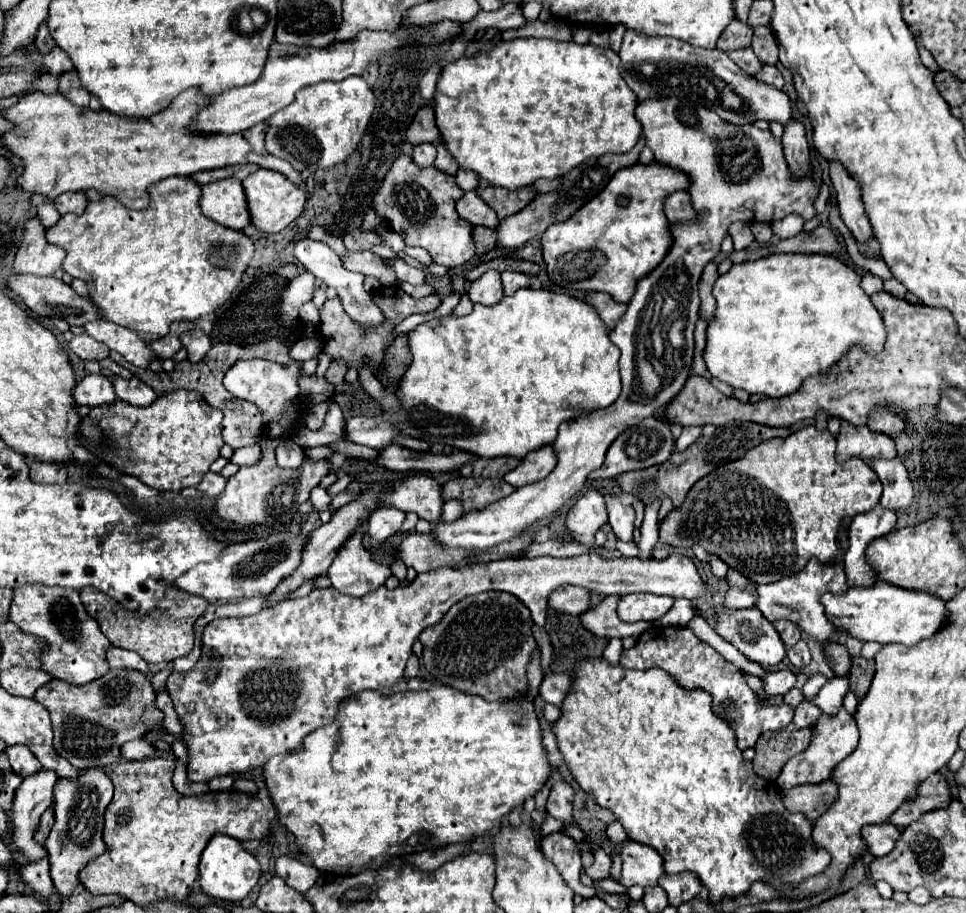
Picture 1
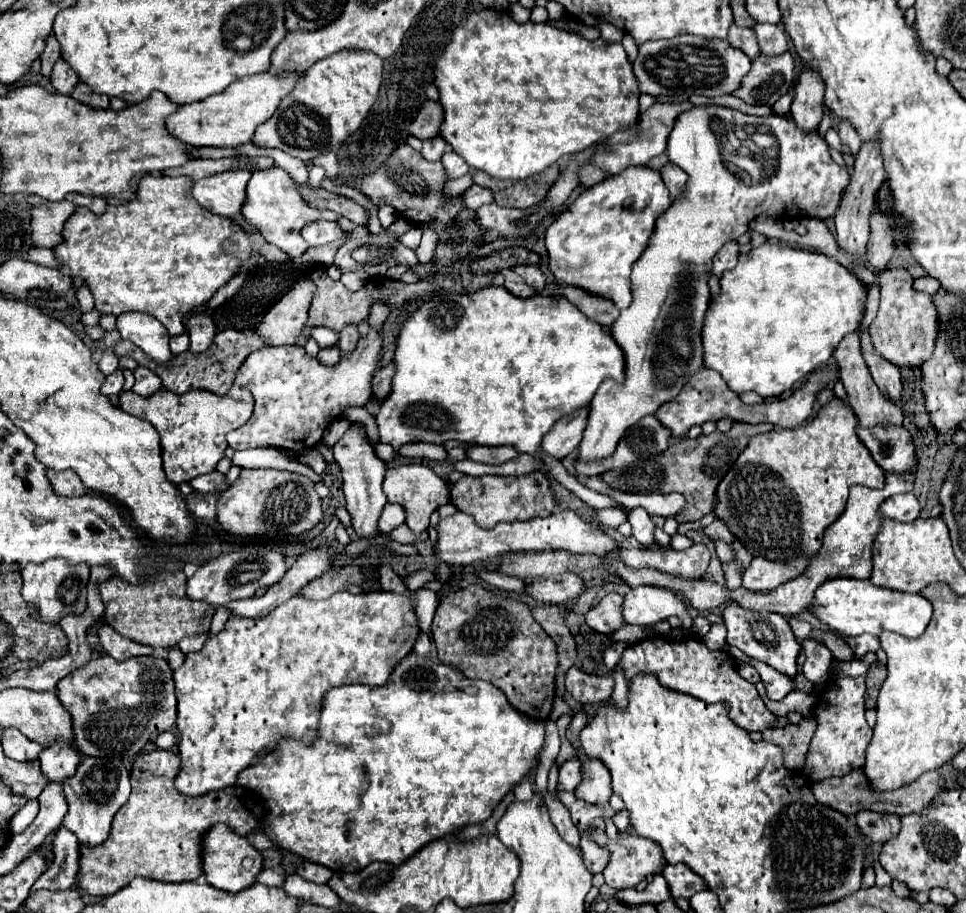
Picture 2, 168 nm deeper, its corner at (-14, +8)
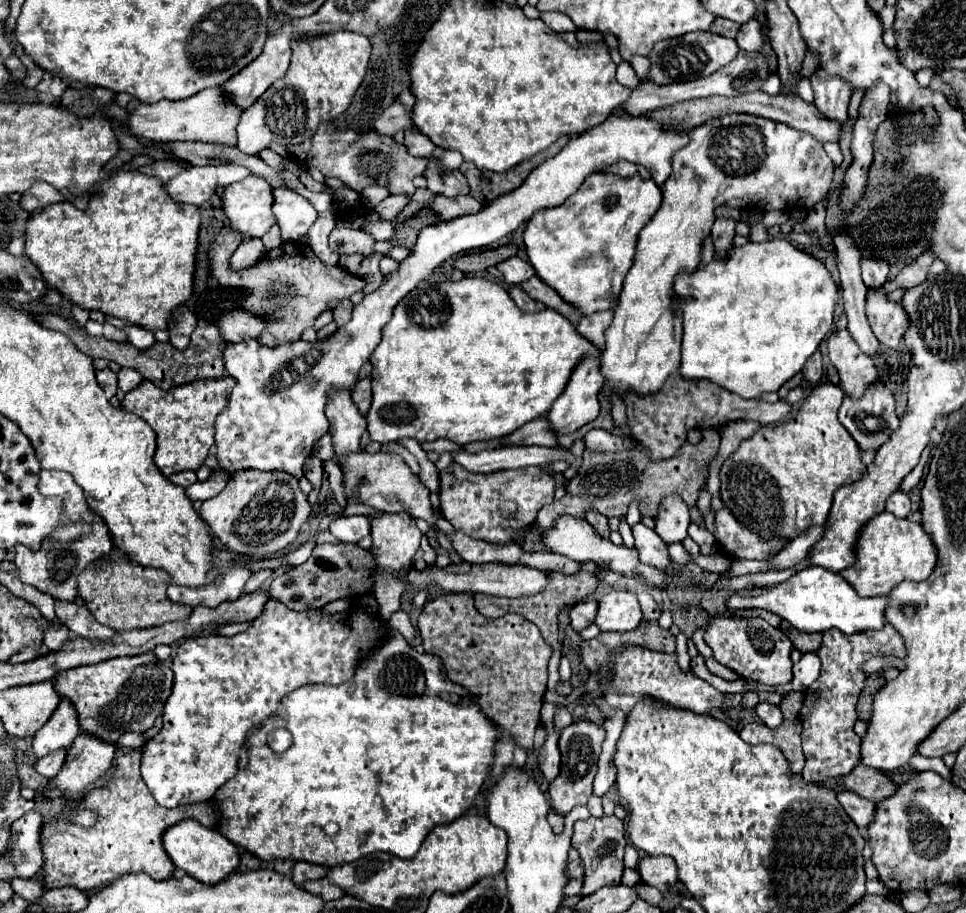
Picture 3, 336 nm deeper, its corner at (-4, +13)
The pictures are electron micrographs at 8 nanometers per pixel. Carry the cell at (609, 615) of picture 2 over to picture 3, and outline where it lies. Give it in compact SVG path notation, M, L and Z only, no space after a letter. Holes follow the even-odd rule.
M586 600L586 602L580 602L576 604L572 610L570 610L570 624L576 632L582 632L586 626L590 626L596 618L596 608L598 608L598 602L596 600Z

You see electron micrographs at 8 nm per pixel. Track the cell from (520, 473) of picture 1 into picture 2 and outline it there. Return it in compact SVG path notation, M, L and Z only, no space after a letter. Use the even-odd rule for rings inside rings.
M582 407L582 409L574 411L572 415L562 417L546 433L546 437L542 441L542 449L556 459L568 457L582 441L582 433L586 429L586 417L588 417L588 407Z

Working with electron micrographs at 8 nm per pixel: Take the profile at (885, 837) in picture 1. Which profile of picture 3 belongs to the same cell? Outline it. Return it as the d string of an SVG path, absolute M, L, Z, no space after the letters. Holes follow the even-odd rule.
M852 792L838 794L838 802L842 804L842 808L846 810L846 814L852 818L852 822L858 828L868 828L868 824L872 824L872 816L876 814L876 804L874 802L858 798Z

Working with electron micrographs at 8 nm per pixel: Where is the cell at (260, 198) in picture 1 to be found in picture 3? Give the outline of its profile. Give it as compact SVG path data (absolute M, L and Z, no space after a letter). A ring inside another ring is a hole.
M248 176L240 182L230 184L224 190L222 208L226 210L230 222L236 230L248 232L254 238L262 238L276 224L276 218L272 216L272 186L264 178L258 178L258 176Z

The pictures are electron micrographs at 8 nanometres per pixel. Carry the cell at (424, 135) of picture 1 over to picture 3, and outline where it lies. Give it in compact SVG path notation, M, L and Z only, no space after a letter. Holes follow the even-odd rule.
M394 102L390 108L386 108L374 122L376 130L386 136L394 136L398 130L408 132L414 128L410 114L406 112L406 106L400 102Z

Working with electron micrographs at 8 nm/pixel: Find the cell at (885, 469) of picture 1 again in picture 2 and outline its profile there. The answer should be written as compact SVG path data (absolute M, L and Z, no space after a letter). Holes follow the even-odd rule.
M856 425L856 433L884 471L902 473L902 469L910 469L910 465L916 465L912 437L902 425Z

